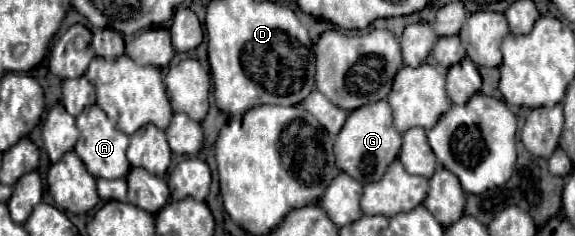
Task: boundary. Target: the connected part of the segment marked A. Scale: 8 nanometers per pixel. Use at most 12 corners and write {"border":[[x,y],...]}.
{"border":[[97,104],[77,116],[75,154],[95,178],[125,178],[129,136]]}

